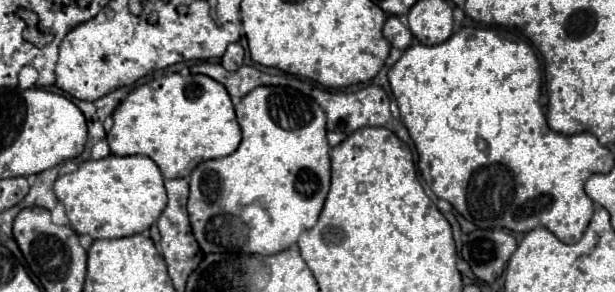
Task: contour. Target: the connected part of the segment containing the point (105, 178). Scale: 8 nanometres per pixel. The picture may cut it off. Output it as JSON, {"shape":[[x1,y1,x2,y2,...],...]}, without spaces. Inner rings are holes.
{"shape":[[106,156,102,160,86,160,76,172,64,174,54,182,56,198,66,206,66,216,76,234,88,234,96,238,124,238,148,230,166,206,164,176,160,168,148,156]]}

